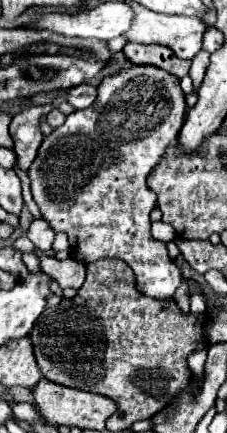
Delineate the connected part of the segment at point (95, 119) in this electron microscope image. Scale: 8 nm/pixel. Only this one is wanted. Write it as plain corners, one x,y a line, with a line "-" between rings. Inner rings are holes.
154,66
122,70
98,86
98,98
92,108
72,112
60,128
44,138
36,160
28,168
34,202
38,204
40,214
50,224
50,228
56,234
64,232
68,236
70,254
80,258
84,264
96,262
100,258
124,260
136,274
138,290
144,296
156,300
172,298
182,282
182,274
174,260
168,256
166,244
154,240
150,234
150,212
156,206
156,194
148,190
146,178
148,172
160,162
168,144
178,138
184,124
184,108
184,92
180,90
178,78
172,74
-
116,112
120,116
108,122
110,114
-
102,122
106,124
106,130
100,128

